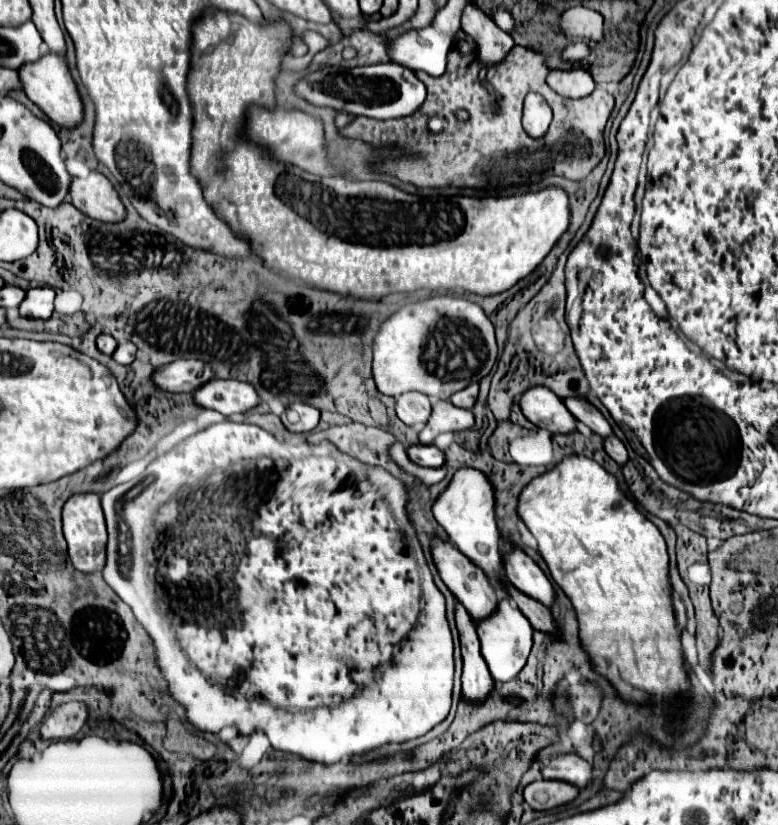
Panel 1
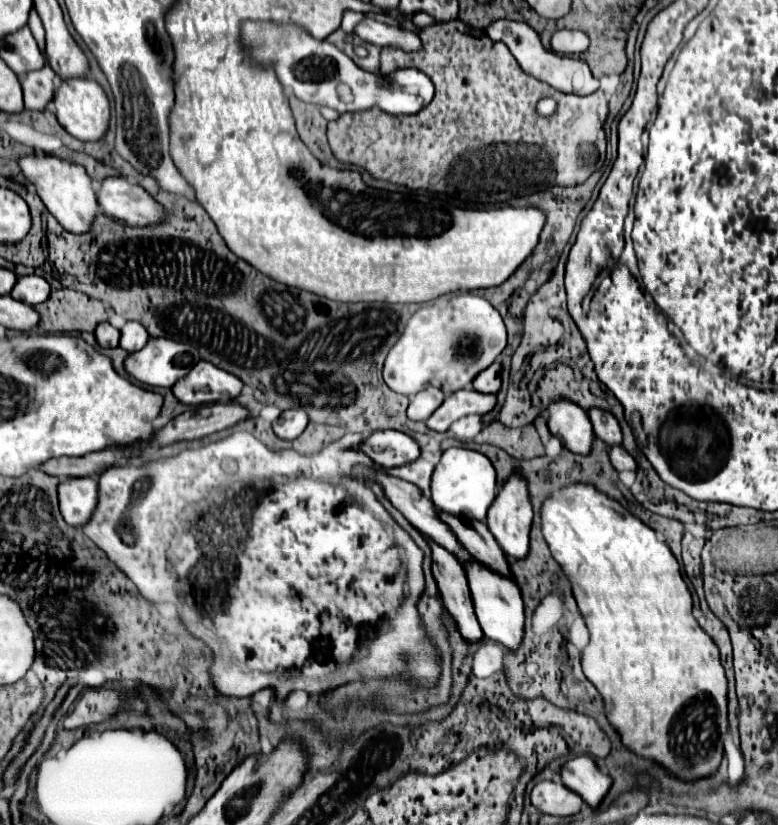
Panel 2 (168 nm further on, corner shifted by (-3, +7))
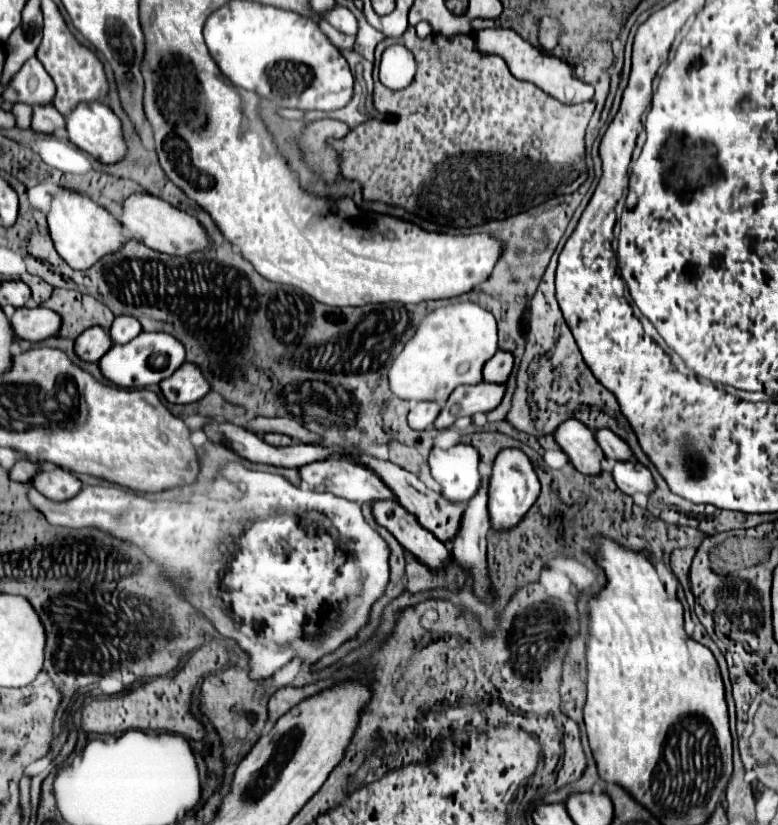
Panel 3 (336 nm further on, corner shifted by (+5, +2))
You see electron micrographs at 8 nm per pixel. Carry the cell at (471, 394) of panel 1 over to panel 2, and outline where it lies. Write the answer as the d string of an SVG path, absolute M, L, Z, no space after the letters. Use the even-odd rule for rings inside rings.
M494 361L492 367L484 369L476 379L474 379L474 389L480 393L498 393L500 385L502 385L502 363Z

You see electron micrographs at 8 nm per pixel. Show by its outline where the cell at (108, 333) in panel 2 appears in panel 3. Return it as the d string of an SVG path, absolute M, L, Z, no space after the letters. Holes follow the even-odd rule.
M92 326L84 330L80 338L76 338L76 354L86 362L98 362L110 348L112 348L112 342L106 330L102 330L100 326Z

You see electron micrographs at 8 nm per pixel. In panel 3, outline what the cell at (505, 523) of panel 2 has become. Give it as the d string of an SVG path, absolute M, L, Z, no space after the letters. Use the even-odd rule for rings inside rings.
M514 448L502 450L494 460L490 482L488 482L488 512L490 512L492 528L496 532L506 532L514 528L532 508L538 494L540 494L540 482L536 478L536 472L532 470L532 462L528 460L528 456Z

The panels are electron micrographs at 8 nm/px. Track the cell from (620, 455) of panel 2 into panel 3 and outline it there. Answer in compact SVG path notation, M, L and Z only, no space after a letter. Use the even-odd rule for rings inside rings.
M626 460L626 462L616 462L612 468L612 478L616 482L616 486L628 494L650 494L654 490L654 480L648 468L644 468L642 464L638 464L636 460Z

